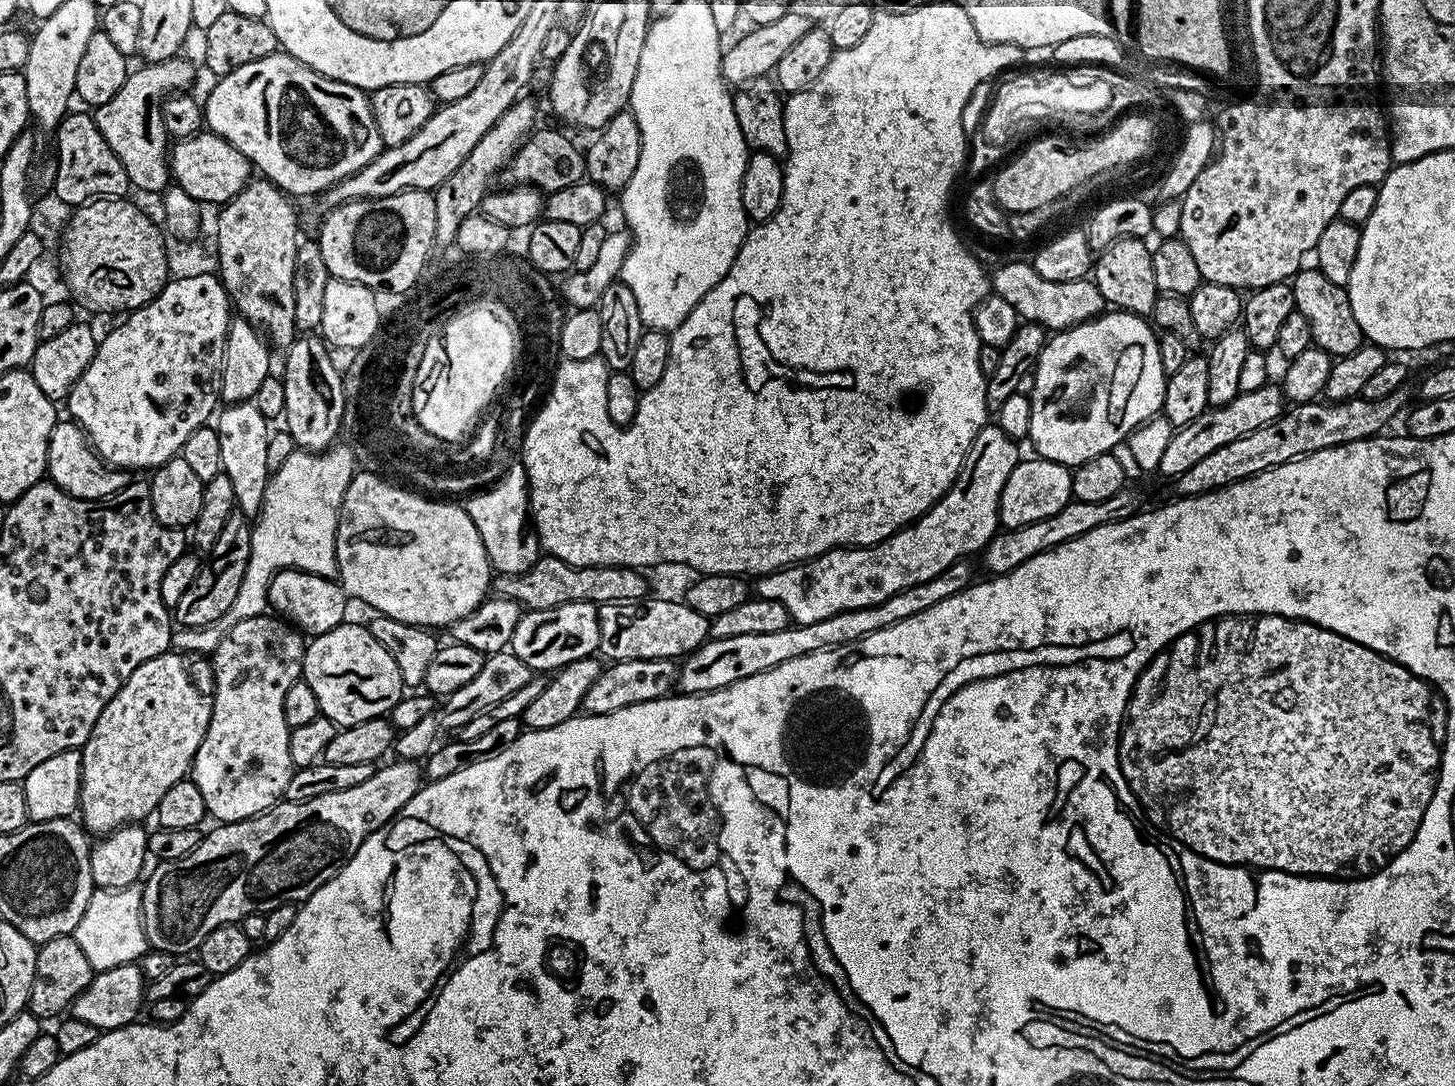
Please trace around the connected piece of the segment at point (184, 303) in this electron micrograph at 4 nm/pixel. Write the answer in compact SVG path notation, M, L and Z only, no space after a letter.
M216 274L195 275L194 278L169 279L163 290L151 302L127 313L121 319L124 321L105 340L103 337L97 343L96 353L90 362L90 366L86 366L82 378L78 378L78 382L70 390L66 401L67 415L84 429L84 433L88 435L91 447L96 455L101 456L107 464L121 470L133 470L132 468L155 470L177 455L186 442L186 438L190 438L190 434L194 434L194 430L205 427L217 411L216 404L218 405L220 400L220 372L224 368L224 351L226 350L228 328L231 326L233 319L234 305L229 300L228 292L224 289L224 284L221 282L219 275Z

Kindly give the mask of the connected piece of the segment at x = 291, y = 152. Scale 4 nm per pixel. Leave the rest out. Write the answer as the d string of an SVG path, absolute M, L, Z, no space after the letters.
M277 50L266 58L258 58L258 62L246 62L246 66L238 66L238 70L219 77L215 83L216 85L208 92L208 101L205 99L202 104L204 124L207 131L213 132L216 136L221 136L226 142L230 142L230 146L238 149L261 177L271 180L277 188L281 188L289 197L316 195L316 197L319 197L327 192L332 185L337 184L339 180L345 180L358 170L362 170L362 166L369 164L382 151L380 131L374 122L369 93L365 92L363 88L355 88L346 82L338 82L318 74L318 70L298 62L298 58L294 58L289 52Z

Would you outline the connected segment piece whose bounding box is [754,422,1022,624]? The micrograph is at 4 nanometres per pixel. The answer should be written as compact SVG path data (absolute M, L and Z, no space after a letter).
M995 422L985 424L970 446L958 478L929 512L922 514L914 523L898 530L881 544L871 544L868 548L835 548L821 556L815 556L812 560L789 564L787 568L761 575L757 579L760 581L754 584L755 595L782 602L782 606L786 606L788 611L789 621L813 624L826 618L834 618L834 614L842 614L846 610L878 606L878 602L886 602L886 598L898 594L898 590L906 590L915 584L930 582L930 578L938 578L938 574L942 574L942 570L946 570L954 562L971 557L971 552L979 553L987 548L996 535L1000 524L1000 495L1006 486L1006 478L1010 478L1014 466L1022 459L1020 447Z

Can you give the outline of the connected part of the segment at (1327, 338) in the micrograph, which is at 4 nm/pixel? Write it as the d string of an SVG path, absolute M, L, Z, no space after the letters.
M1315 266L1301 267L1290 283L1294 290L1296 311L1306 318L1306 322L1310 322L1310 334L1315 347L1329 352L1333 358L1339 358L1354 354L1354 350L1365 344L1364 332L1358 326L1358 318L1354 318L1354 306L1350 306L1345 285L1330 282L1330 278L1326 278L1326 274L1322 274Z

